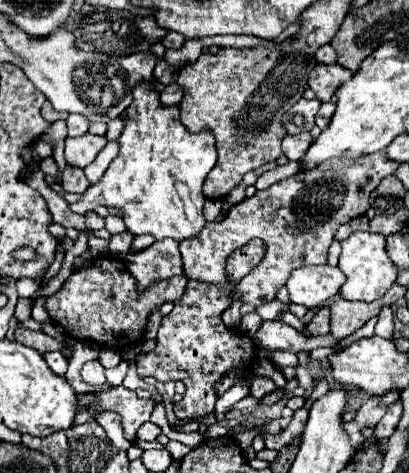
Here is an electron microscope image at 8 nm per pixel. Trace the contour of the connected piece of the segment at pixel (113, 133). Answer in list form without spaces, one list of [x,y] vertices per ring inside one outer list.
[[[119,115],[119,117],[115,117],[115,119],[111,119],[111,123],[107,123],[107,141],[111,141],[111,139],[119,139],[119,135],[121,135],[121,131],[123,131],[123,127],[125,127],[125,119]]]

